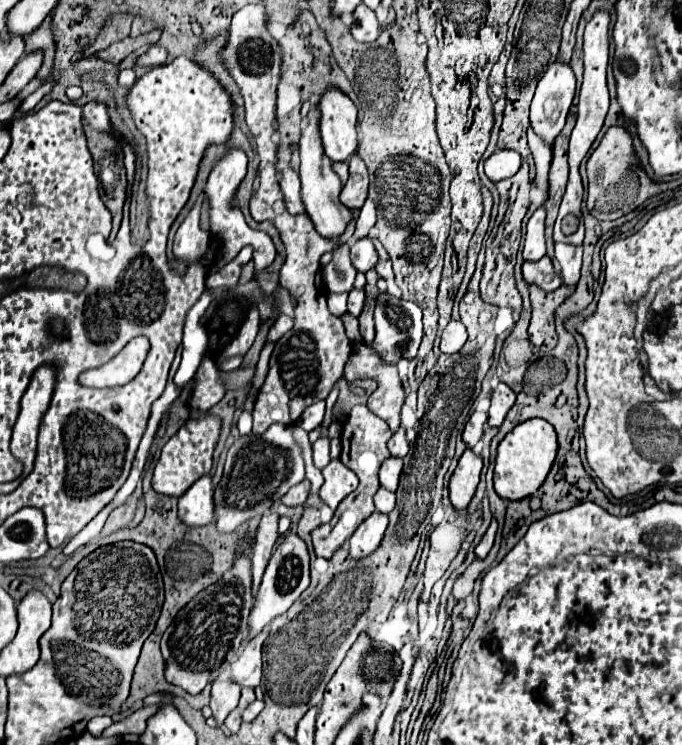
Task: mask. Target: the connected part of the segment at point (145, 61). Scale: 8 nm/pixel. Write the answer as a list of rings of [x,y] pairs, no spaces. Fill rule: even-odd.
[[[151,46],[137,62],[139,68],[149,68],[149,66],[159,66],[165,62],[165,54],[161,54],[161,46]]]

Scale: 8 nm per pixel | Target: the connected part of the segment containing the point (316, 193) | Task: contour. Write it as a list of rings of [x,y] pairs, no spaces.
[[[313,104],[307,112],[307,126],[301,132],[301,142],[299,142],[299,154],[301,154],[301,168],[299,168],[299,176],[301,176],[301,198],[305,204],[305,210],[315,226],[315,230],[327,238],[327,240],[335,240],[339,238],[347,224],[353,220],[353,212],[349,212],[341,202],[339,202],[339,194],[341,194],[341,180],[339,176],[333,172],[331,168],[331,160],[327,160],[327,154],[323,152],[323,144],[321,144],[321,136],[319,136],[319,108],[317,104]]]

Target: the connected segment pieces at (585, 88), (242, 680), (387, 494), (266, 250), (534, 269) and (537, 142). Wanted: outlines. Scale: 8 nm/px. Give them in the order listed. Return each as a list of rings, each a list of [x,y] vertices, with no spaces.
[[[601,8],[593,14],[593,18],[587,22],[587,28],[585,28],[585,42],[583,42],[585,76],[583,76],[583,84],[581,84],[581,90],[579,90],[577,124],[571,132],[571,142],[569,142],[569,180],[567,180],[567,190],[565,190],[557,220],[561,220],[565,214],[581,216],[583,184],[581,184],[581,176],[579,176],[579,164],[587,156],[587,152],[589,152],[591,144],[595,142],[597,134],[601,132],[601,126],[603,126],[603,120],[605,120],[607,108],[609,108],[609,92],[607,92],[607,82],[605,82],[605,72],[607,72],[607,62],[609,62],[609,22],[611,22],[609,10]]]
[[[269,626],[263,628],[263,632],[259,632],[259,636],[255,636],[255,640],[251,640],[245,646],[243,656],[239,656],[239,660],[231,664],[231,678],[237,684],[255,688],[261,682],[261,646],[267,634],[269,634]]]
[[[379,488],[377,494],[373,496],[375,500],[375,510],[377,512],[383,512],[383,514],[389,514],[393,508],[395,508],[395,494],[387,488]]]
[[[229,148],[213,166],[211,174],[209,174],[209,180],[207,180],[207,186],[205,186],[205,194],[207,194],[207,200],[211,202],[211,232],[217,234],[219,238],[219,244],[221,244],[221,254],[215,262],[215,266],[211,268],[211,272],[215,272],[217,268],[221,268],[223,264],[227,264],[229,260],[233,260],[239,250],[247,244],[251,244],[255,248],[255,268],[257,270],[263,270],[267,268],[273,260],[275,260],[275,246],[273,246],[273,240],[265,234],[265,232],[259,232],[259,230],[251,230],[239,210],[239,206],[233,204],[233,196],[235,196],[235,190],[239,188],[241,180],[245,178],[245,172],[247,172],[247,154],[239,148]]]
[[[543,256],[537,262],[525,262],[523,264],[523,278],[527,284],[537,284],[545,292],[553,292],[561,286],[561,276],[553,270],[553,262],[549,256]]]
[[[531,126],[527,128],[527,144],[529,144],[531,154],[535,158],[535,168],[537,168],[535,184],[541,190],[547,190],[547,172],[549,172],[549,164],[551,164],[551,148],[531,130]]]

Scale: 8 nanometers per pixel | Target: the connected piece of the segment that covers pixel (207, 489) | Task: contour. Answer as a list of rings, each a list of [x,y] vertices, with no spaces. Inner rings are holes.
[[[201,476],[181,498],[179,498],[179,518],[191,526],[205,526],[209,524],[213,514],[213,484],[211,476]]]

